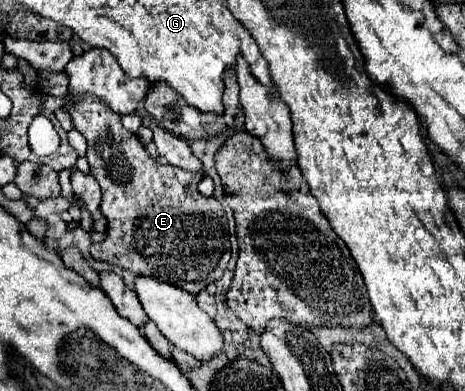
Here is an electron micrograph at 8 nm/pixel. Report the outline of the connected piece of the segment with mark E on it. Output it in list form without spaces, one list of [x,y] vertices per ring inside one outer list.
[[[38,71],[40,87],[52,97],[68,99],[66,107],[72,115],[74,129],[78,129],[88,141],[88,163],[92,167],[94,179],[102,187],[102,205],[100,211],[108,221],[108,237],[102,243],[90,247],[92,257],[108,261],[130,269],[136,275],[150,275],[170,285],[176,285],[192,295],[202,291],[208,283],[214,283],[222,277],[228,259],[230,259],[230,241],[228,241],[228,219],[216,197],[204,197],[198,191],[198,181],[202,173],[190,173],[174,165],[162,165],[156,159],[148,157],[140,139],[122,127],[120,115],[116,115],[108,105],[100,103],[94,97],[72,97],[68,93],[66,73]]]

